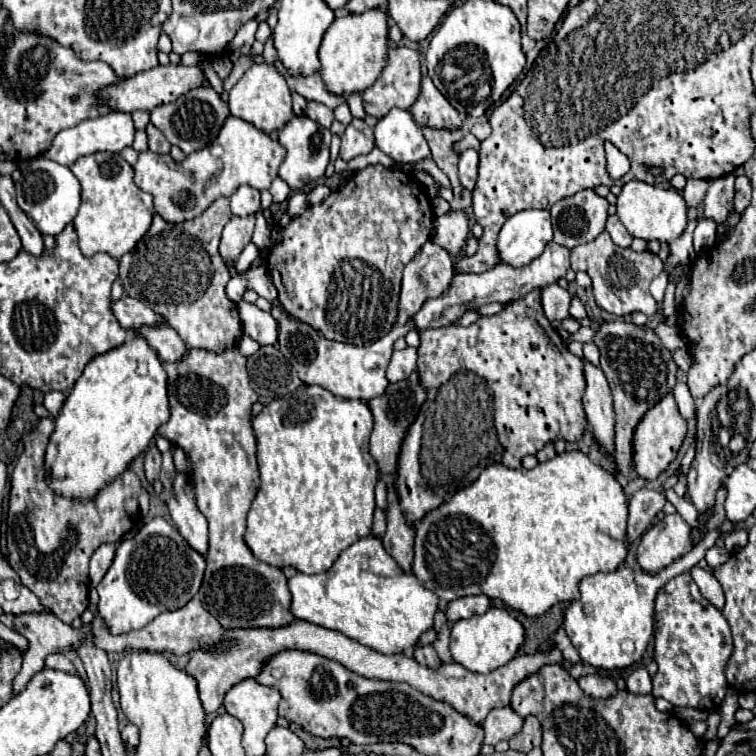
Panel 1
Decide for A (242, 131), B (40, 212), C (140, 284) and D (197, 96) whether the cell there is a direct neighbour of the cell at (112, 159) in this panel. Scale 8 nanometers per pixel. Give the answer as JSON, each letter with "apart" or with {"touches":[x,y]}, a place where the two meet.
{"A":{"touches":[143,190]},"B":{"touches":[80,191]},"C":{"touches":[139,239]},"D":"apart"}

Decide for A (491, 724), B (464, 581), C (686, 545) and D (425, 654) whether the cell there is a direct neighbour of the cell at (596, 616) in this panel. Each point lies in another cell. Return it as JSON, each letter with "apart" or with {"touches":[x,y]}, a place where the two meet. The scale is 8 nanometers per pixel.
{"A":"apart","B":{"touches":[588,576]},"C":{"touches":[670,564]},"D":"apart"}

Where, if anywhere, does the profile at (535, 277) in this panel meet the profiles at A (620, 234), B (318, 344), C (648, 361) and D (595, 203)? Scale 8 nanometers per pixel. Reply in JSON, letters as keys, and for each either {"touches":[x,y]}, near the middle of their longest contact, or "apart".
{"A":"apart","B":{"touches":[413,324]},"C":"apart","D":{"touches":[561,245]}}

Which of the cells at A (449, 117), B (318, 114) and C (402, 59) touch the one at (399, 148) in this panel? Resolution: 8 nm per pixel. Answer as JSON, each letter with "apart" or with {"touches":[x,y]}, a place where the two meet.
{"A":{"touches":[413,119]},"B":"apart","C":{"touches":[392,108]}}

